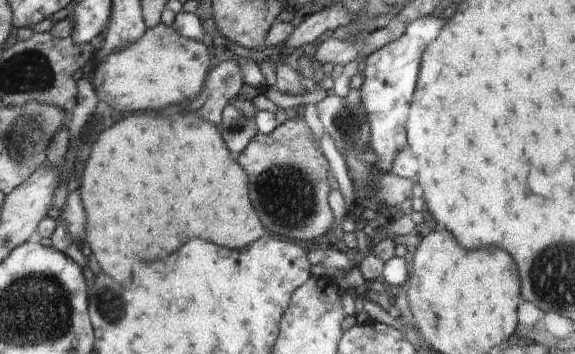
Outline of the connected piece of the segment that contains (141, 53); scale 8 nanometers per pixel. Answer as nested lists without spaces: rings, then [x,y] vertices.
[[[160,22],[147,28],[136,41],[108,54],[104,62],[97,63],[91,82],[99,94],[98,98],[118,111],[154,111],[164,109],[168,105],[176,105],[188,97],[199,96],[212,65],[213,61],[206,44],[185,38],[176,33],[172,26]]]

